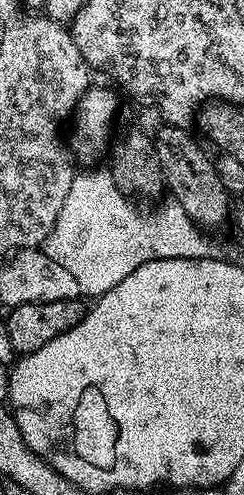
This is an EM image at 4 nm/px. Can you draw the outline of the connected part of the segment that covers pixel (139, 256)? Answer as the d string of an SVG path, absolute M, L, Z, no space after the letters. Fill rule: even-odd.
M87 169L83 175L81 173L74 174L73 176L73 184L71 185L70 191L67 193L67 201L63 201L63 209L59 209L59 217L55 221L55 225L53 226L53 231L51 234L49 234L48 240L47 240L47 254L54 259L55 262L57 262L59 265L63 265L63 269L67 269L67 273L71 273L71 277L75 277L75 282L79 284L79 289L81 290L81 295L87 297L87 295L93 295L92 297L100 297L105 294L107 294L111 289L115 289L115 285L119 285L119 281L123 281L123 277L131 277L131 273L135 273L135 269L139 269L139 265L143 265L147 261L159 261L160 259L207 259L210 258L214 254L213 251L213 243L211 240L208 239L206 232L202 230L202 228L198 227L197 224L193 223L191 221L191 217L187 217L187 213L183 213L183 205L179 205L178 203L172 202L172 201L166 201L165 204L162 205L162 207L157 207L154 209L154 211L144 211L141 207L136 207L135 204L132 203L130 196L126 194L126 192L123 192L118 189L118 187L115 185L115 181L113 180L113 173L112 170L105 169L105 171L89 171L93 169Z

